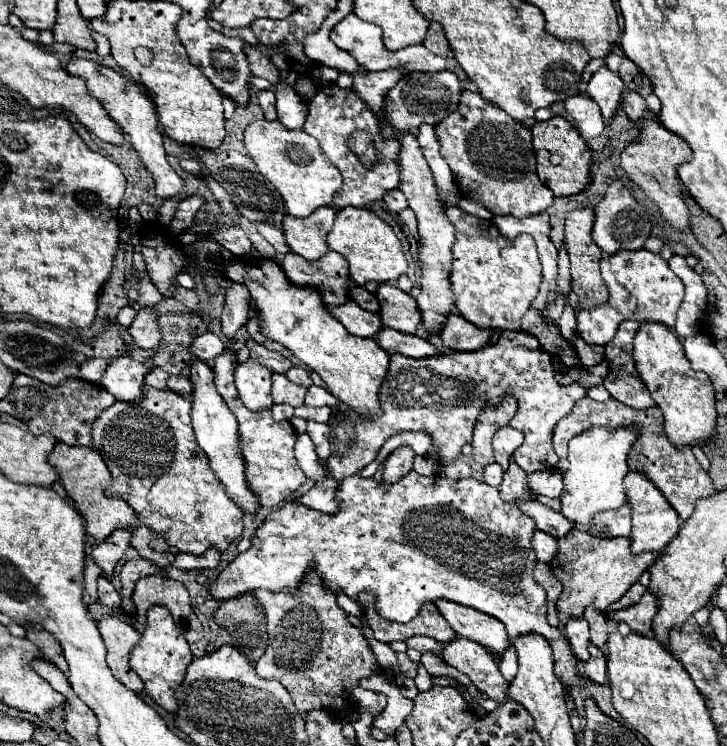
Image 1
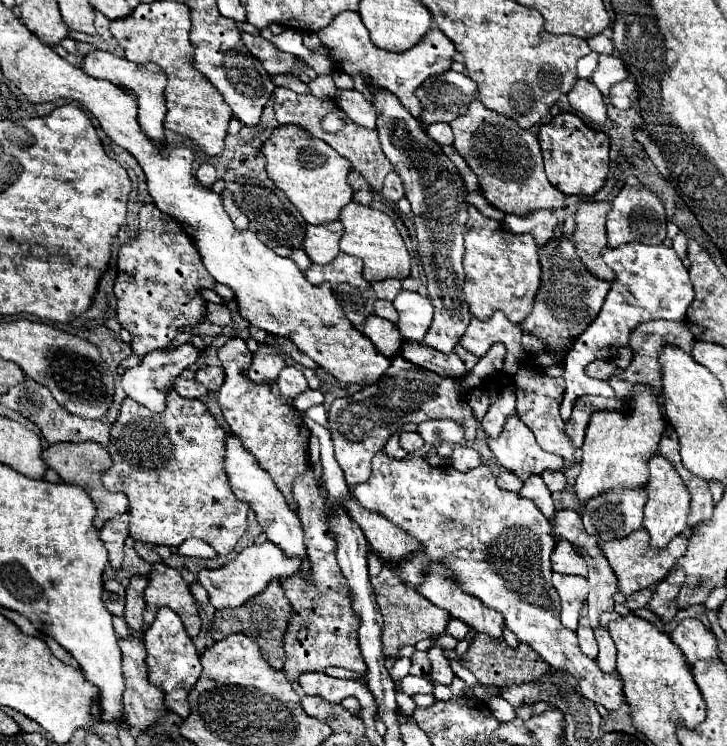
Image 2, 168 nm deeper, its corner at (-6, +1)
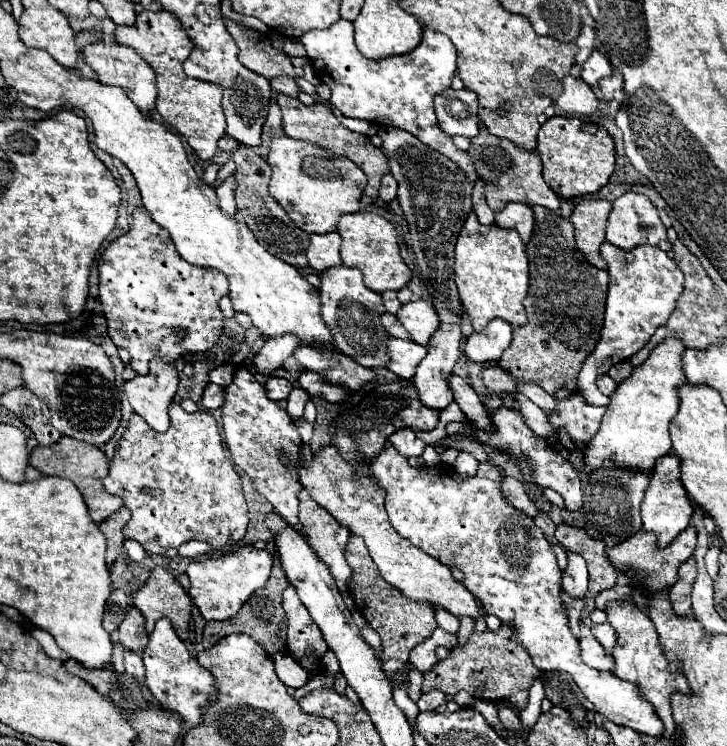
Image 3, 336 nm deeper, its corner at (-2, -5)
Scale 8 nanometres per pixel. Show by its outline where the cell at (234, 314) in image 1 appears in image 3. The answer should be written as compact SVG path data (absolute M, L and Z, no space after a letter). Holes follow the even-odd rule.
M243 366L235 370L231 386L225 388L221 416L227 448L233 456L233 462L251 478L257 492L263 494L273 504L273 508L303 534L297 520L297 494L301 490L297 460L301 454L301 436L291 416L283 408L279 408L277 402L267 398L265 386ZM281 458L289 458L289 464L285 464Z

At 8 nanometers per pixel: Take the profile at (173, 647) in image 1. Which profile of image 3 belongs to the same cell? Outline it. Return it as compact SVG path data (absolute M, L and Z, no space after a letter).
M161 618L155 624L155 630L149 636L149 644L143 650L143 662L147 670L145 684L151 690L151 694L157 698L157 702L167 710L177 712L189 728L201 724L201 708L215 698L213 676L203 666L197 664L197 660L191 656L187 646L179 640L167 618Z

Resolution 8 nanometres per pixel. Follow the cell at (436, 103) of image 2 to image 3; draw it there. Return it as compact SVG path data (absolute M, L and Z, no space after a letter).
M447 88L443 94L435 94L435 114L445 134L477 136L477 94L473 90Z

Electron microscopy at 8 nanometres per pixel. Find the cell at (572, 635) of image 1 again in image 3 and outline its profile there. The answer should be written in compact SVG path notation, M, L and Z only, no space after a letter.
M581 622L579 644L581 644L581 658L587 666L597 668L597 670L611 670L613 668L613 656L603 650L603 646L595 640L591 628L587 628L583 622Z

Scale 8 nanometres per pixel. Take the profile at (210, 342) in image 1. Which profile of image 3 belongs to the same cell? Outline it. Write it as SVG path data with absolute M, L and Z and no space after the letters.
M153 358L149 374L135 376L133 380L125 382L125 394L131 408L143 416L153 430L165 432L169 428L167 408L177 392L177 384L179 372L175 364Z

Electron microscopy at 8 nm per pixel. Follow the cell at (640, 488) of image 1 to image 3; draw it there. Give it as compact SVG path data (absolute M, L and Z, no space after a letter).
M677 456L657 458L655 468L651 472L651 482L645 490L645 500L641 504L643 530L657 534L657 544L665 548L669 542L675 540L675 536L679 536L689 526L691 514L693 514L693 506L679 478L679 458Z

